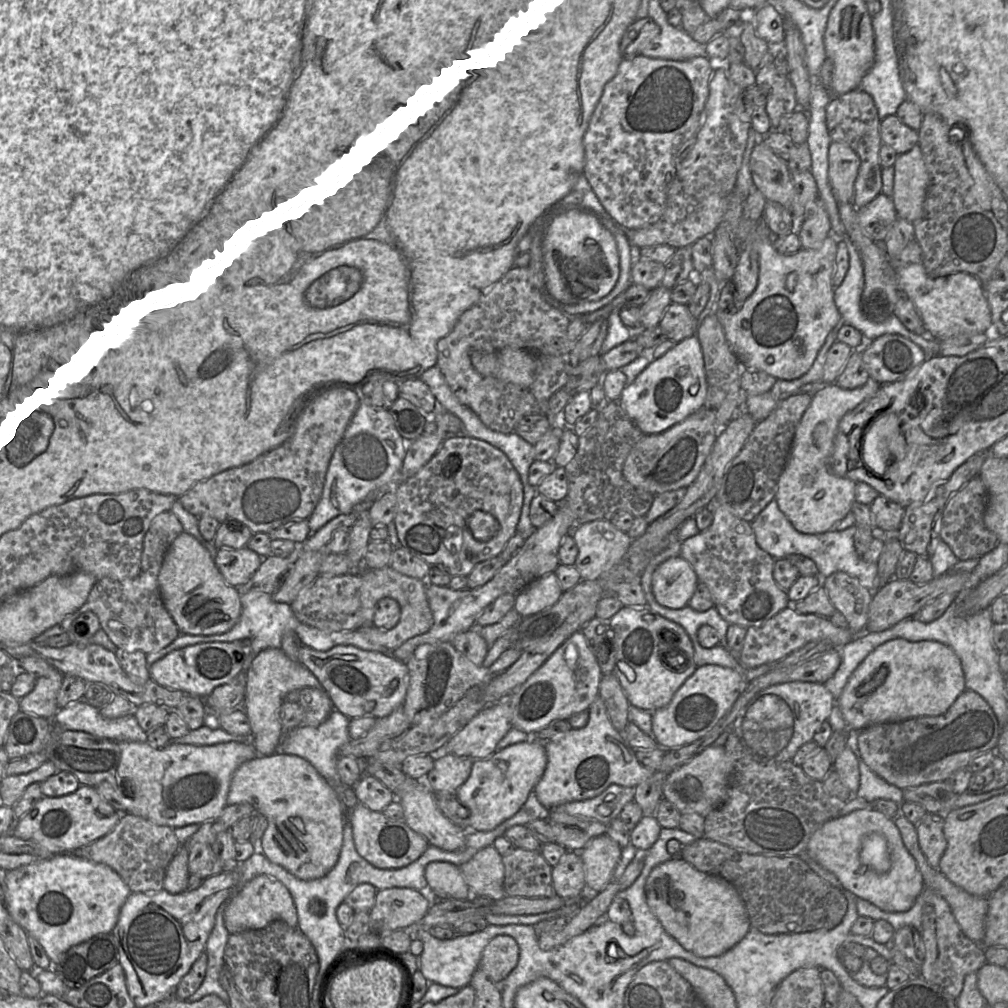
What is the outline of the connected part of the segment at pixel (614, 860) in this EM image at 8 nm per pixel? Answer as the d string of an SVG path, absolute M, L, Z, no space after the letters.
M602 834L592 838L579 854L584 864L586 891L601 892L613 881L622 848L607 834Z

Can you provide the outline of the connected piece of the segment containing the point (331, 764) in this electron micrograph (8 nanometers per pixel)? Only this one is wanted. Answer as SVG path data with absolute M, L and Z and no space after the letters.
M334 709L327 719L318 726L299 726L286 731L277 751L295 755L309 761L328 784L336 790L345 809L353 809L360 803L354 788L346 786L341 782L336 769L339 759L338 750L350 740L349 723L349 717Z

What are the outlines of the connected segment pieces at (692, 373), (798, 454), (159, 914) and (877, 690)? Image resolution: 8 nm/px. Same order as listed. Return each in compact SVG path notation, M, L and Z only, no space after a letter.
M691 336L675 343L663 356L653 360L633 383L626 385L620 403L639 430L644 435L651 435L664 432L703 408L706 394L701 345L696 336Z
M873 380L854 389L843 389L835 382L828 384L825 388L812 395L811 403L797 426L789 457L778 480L777 492L775 494L775 499L780 510L797 531L804 534L827 532L832 529L835 523L842 520L851 511L852 505L856 501L856 482L828 472L828 466L830 465L830 459L834 451L834 438L838 431L839 422L843 416L866 399L875 395L880 387L881 384Z
M234 864L205 878L194 890L170 893L163 888L128 896L112 933L118 941L119 963L135 1007L156 1005L174 995L181 978L205 950L219 906L237 884Z
M896 638L873 650L853 671L842 694L836 700L847 729L862 729L880 723L900 722L945 713L966 689L961 660L948 645L934 640L909 641Z

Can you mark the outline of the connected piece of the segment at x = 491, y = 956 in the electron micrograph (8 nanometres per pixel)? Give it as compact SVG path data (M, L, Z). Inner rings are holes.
M510 936L494 937L483 951L479 968L497 985L512 972L519 960L519 946Z

